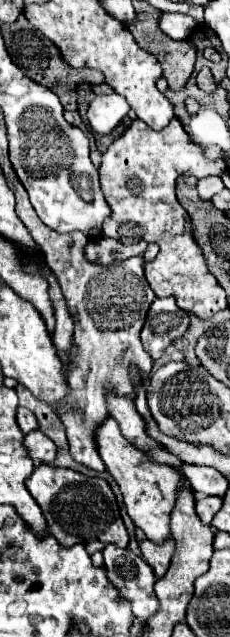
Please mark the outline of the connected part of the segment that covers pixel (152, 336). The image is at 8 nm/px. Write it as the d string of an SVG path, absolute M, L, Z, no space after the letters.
M156 298L148 310L146 324L142 328L142 344L146 352L158 360L160 354L190 328L190 314L178 308L174 298Z

